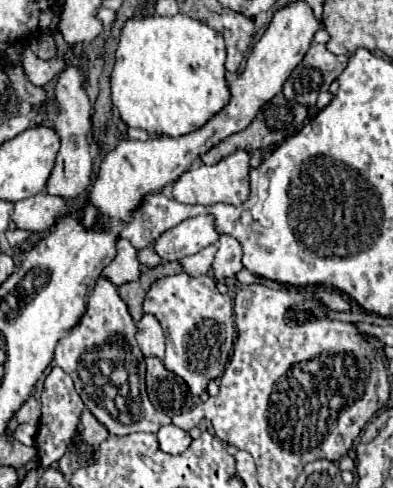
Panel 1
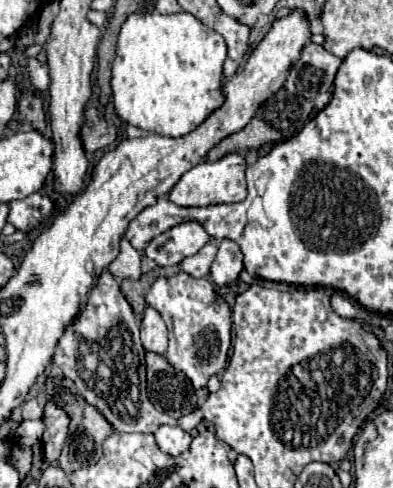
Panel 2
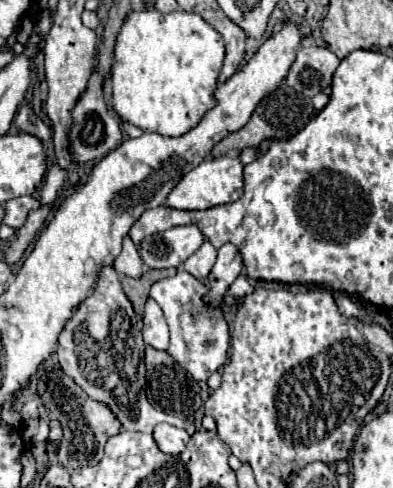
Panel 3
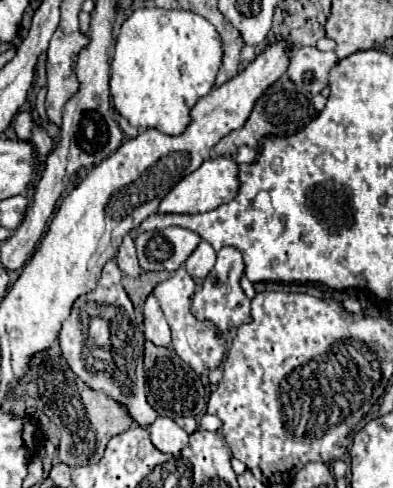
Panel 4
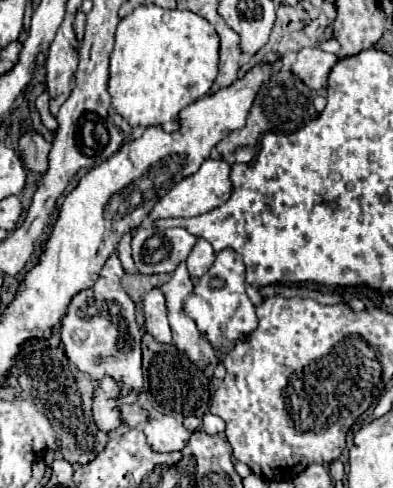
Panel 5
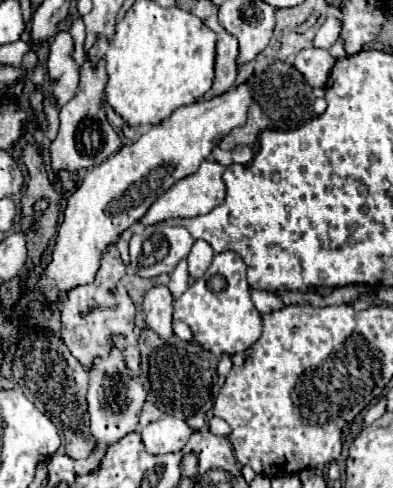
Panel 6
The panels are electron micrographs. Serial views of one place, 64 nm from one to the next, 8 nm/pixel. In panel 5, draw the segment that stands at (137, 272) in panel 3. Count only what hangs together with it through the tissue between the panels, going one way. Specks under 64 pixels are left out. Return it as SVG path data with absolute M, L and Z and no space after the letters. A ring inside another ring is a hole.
M126 232L118 244L118 254L120 254L120 262L124 266L126 272L136 272L136 266L134 266L134 260L132 260L132 250L130 250L130 240L132 240L132 234Z

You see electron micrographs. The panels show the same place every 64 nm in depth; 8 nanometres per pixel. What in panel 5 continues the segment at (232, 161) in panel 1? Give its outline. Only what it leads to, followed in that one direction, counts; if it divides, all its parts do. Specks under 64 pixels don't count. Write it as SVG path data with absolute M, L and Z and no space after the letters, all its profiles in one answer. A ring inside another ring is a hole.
M204 160L200 170L196 174L186 176L182 182L178 182L164 198L160 198L154 206L154 210L150 212L150 222L156 222L158 218L190 218L190 216L200 216L206 214L214 208L218 208L220 204L224 204L230 198L230 164L226 164L224 160Z

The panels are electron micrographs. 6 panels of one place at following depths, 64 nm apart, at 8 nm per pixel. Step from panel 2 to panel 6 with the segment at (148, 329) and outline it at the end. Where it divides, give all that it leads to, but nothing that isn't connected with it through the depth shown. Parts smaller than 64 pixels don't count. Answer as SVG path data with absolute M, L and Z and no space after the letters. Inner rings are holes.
M154 286L146 292L142 310L146 314L146 324L164 340L168 340L172 332L172 308L174 298L172 292L168 292L168 286Z

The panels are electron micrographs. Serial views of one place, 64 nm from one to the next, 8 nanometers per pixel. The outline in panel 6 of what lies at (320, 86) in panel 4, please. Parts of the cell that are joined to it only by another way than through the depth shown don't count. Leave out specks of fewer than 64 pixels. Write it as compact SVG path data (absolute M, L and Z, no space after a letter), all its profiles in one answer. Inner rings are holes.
M308 48L308 50L300 50L300 54L296 54L294 66L302 72L304 80L310 86L324 86L334 62L336 60L330 56L330 52L318 50L318 48Z

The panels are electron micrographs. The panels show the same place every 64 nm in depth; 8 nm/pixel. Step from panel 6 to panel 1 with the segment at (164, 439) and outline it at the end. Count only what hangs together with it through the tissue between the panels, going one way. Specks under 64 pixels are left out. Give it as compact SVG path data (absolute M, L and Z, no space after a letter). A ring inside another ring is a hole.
M174 424L160 428L156 436L158 436L160 450L168 452L168 454L182 454L192 442L190 434L186 430L182 430L182 428L174 426Z

